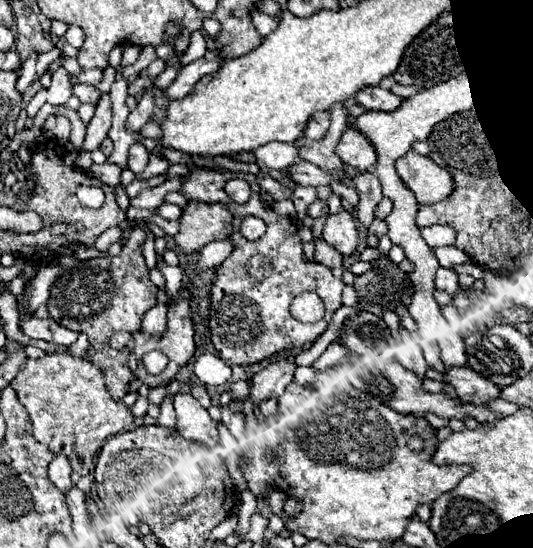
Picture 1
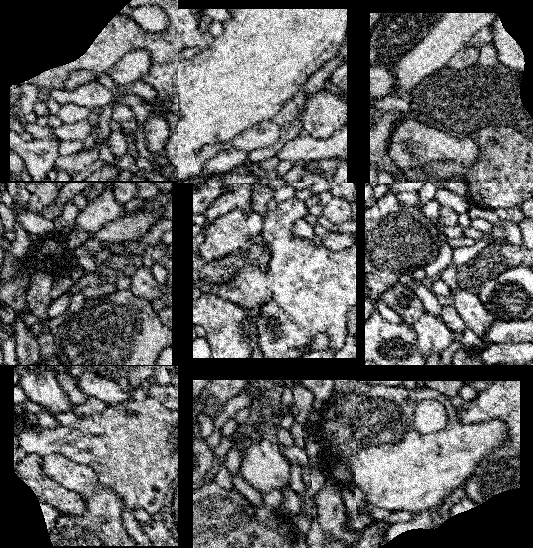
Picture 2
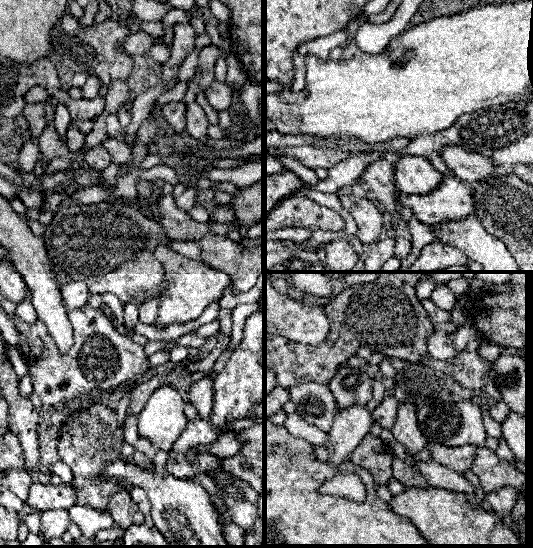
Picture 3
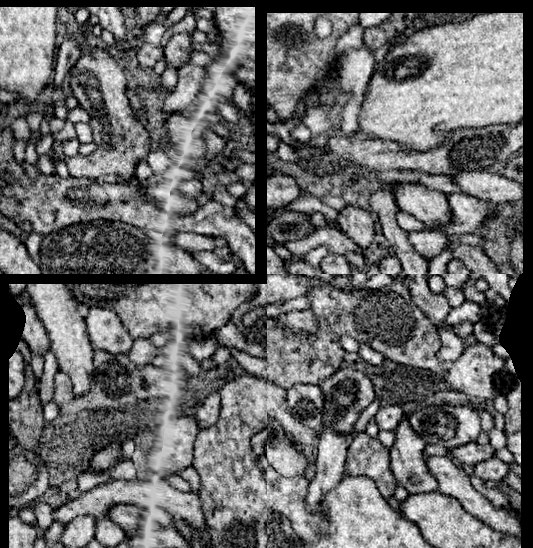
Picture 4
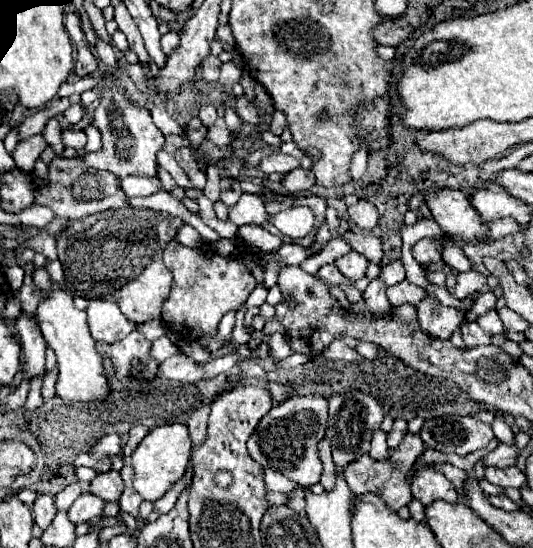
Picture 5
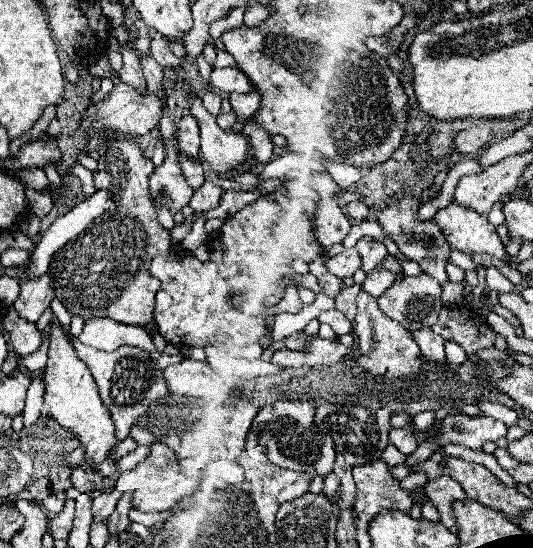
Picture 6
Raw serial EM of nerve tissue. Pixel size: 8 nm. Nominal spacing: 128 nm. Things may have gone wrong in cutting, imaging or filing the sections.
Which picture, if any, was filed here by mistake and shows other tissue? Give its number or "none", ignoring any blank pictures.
none

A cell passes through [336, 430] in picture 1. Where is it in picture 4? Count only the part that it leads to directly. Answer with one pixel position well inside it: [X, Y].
[362, 536]

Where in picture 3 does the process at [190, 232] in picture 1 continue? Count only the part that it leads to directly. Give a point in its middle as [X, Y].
[251, 205]

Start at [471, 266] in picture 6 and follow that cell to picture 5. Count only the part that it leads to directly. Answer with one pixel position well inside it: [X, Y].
[453, 255]

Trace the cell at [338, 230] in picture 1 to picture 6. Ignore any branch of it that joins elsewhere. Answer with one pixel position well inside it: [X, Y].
[358, 211]

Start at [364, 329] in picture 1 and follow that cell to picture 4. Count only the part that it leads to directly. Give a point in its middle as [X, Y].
[346, 394]

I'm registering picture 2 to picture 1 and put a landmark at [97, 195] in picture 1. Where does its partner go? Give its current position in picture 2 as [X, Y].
[86, 241]

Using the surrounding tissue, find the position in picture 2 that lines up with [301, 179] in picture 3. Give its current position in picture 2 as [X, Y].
[239, 175]

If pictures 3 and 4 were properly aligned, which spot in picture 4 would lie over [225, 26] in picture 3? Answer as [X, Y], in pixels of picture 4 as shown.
[219, 39]

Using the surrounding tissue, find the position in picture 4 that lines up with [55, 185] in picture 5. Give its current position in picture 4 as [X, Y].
[42, 196]

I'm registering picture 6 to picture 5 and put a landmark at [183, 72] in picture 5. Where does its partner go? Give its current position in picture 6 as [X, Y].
[171, 79]

